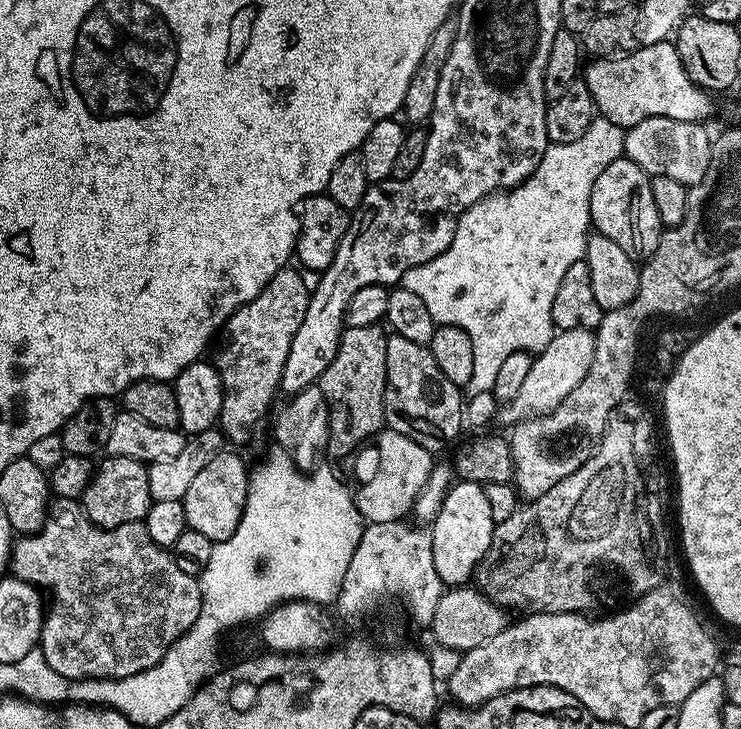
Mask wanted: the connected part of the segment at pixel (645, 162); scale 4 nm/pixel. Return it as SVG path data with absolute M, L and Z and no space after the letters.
M646 118L624 133L624 156L634 161L649 177L665 176L674 178L689 186L702 182L708 164L712 160L713 137L708 136L700 122L682 122L674 118Z

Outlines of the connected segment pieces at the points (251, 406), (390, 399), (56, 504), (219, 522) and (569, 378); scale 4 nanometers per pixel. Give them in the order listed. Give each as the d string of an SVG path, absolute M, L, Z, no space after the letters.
M280 268L250 303L236 309L215 341L214 363L224 387L218 427L231 443L232 440L236 444L246 443L248 431L267 414L272 399L278 396L280 375L286 366L286 354L290 354L290 342L294 342L302 318L306 318L310 284L293 268Z
M389 335L386 346L386 386L384 387L384 422L391 431L406 434L418 446L427 452L439 454L452 439L460 432L460 424L465 423L464 406L465 397L462 395L461 385L450 382L442 370L438 370L438 362L434 362L434 354L427 344L410 342L410 338Z
M59 498L51 501L48 509L48 521L32 536L20 536L12 545L12 559L10 561L10 572L15 579L24 580L27 584L35 584L41 590L49 588L52 591L52 600L47 605L44 614L44 625L38 645L39 651L43 652L46 662L52 670L62 674L62 678L71 680L117 680L126 678L130 674L138 674L142 670L150 670L164 657L166 650L179 636L192 629L194 622L198 622L198 614L202 607L202 594L200 593L200 581L197 577L185 574L178 567L178 562L172 557L167 548L159 548L150 538L146 526L142 522L126 522L114 529L104 529L94 524L87 514L80 500L62 500Z
M221 450L198 470L194 482L190 482L190 490L184 495L184 509L189 528L198 530L198 534L206 534L213 542L228 540L234 530L238 530L238 522L242 522L242 514L248 497L248 478L250 468L236 452Z
M591 328L557 331L552 341L533 359L530 375L522 381L516 397L499 409L498 420L507 426L515 426L530 416L541 416L557 408L566 394L570 394L570 390L574 390L574 386L586 378L594 362L594 350L598 346L596 335Z

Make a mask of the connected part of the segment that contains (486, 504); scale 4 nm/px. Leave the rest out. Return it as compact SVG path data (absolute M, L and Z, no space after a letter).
M457 479L444 495L444 505L438 514L430 521L433 534L434 565L444 586L464 586L476 575L476 568L482 562L486 550L490 550L492 535L497 522L490 514L490 501L486 498L484 485L469 480Z

